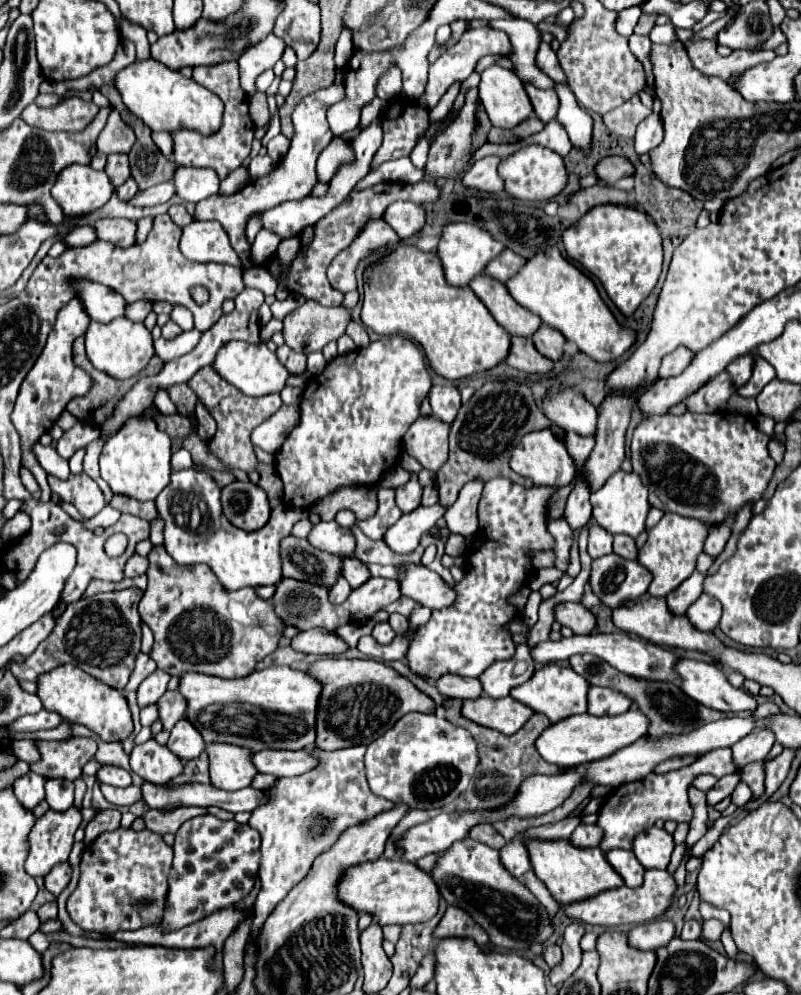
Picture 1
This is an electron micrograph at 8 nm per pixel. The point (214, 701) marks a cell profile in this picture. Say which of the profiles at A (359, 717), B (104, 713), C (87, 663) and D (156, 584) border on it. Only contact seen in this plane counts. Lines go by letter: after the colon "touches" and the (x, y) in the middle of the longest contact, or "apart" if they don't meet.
A: touches (317, 702)
B: apart
C: apart
D: touches (216, 675)

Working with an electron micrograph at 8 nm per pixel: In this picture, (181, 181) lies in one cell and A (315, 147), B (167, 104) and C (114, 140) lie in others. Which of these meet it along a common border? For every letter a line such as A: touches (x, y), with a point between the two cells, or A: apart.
A: touches (206, 198)
B: apart
C: apart

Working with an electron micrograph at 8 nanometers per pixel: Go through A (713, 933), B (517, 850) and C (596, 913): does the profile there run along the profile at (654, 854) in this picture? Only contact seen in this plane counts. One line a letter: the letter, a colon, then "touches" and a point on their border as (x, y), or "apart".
A: apart
B: apart
C: touches (656, 868)

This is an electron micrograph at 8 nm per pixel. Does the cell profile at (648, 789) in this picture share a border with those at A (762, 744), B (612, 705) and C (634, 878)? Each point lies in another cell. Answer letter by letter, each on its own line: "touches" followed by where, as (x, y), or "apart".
A: touches (733, 759)
B: apart
C: touches (618, 847)

